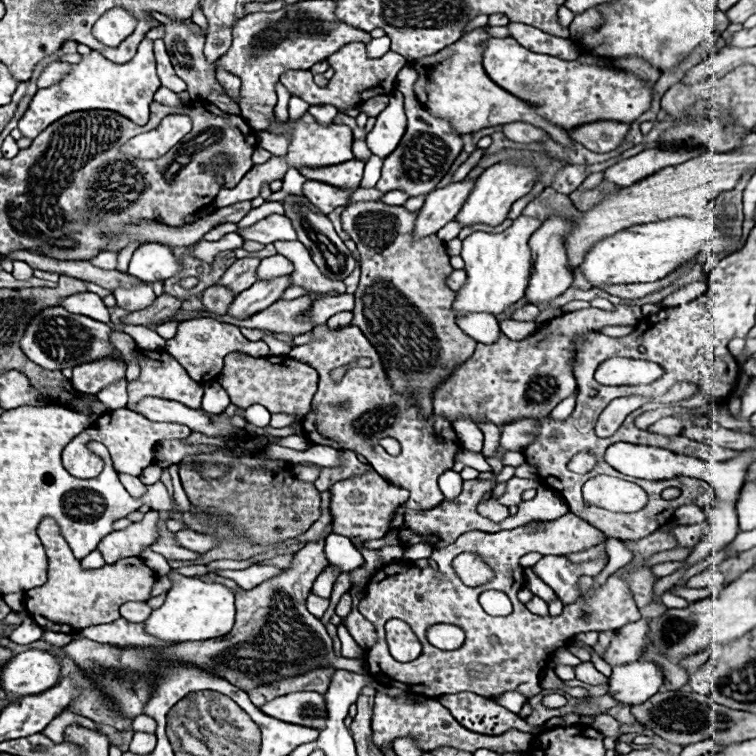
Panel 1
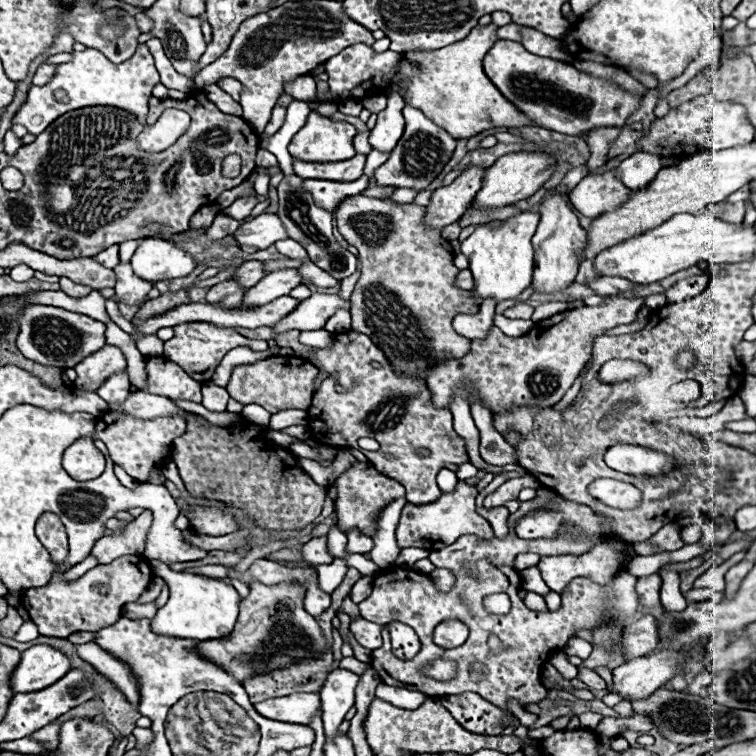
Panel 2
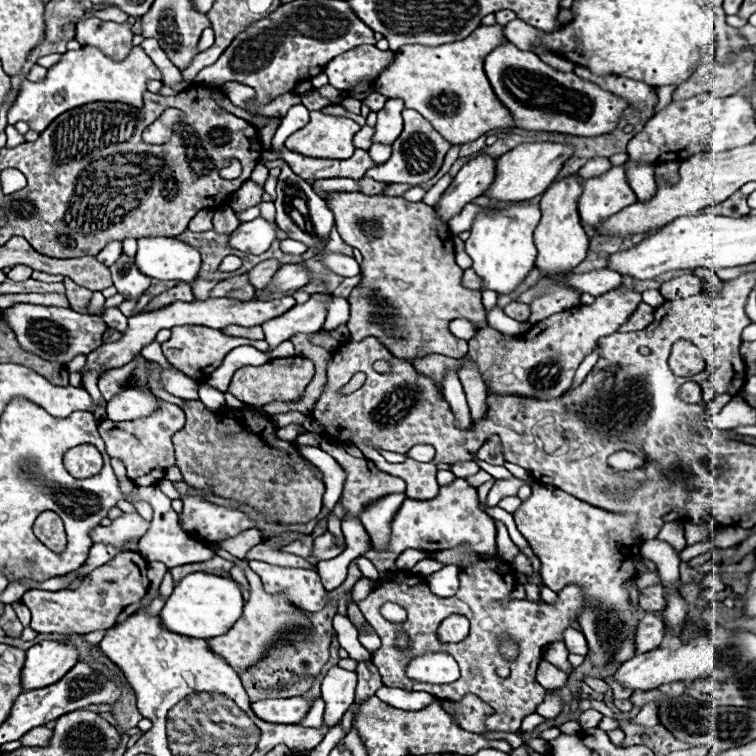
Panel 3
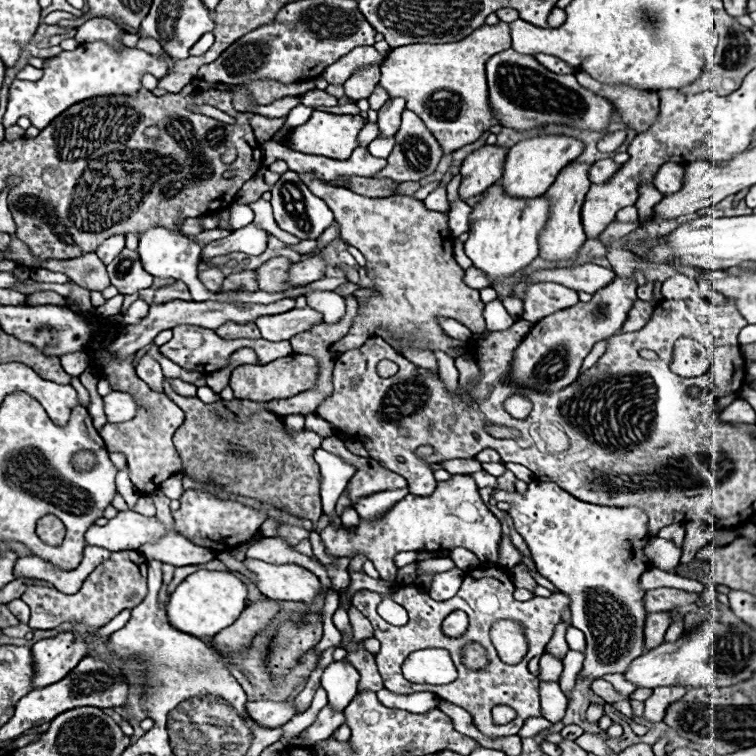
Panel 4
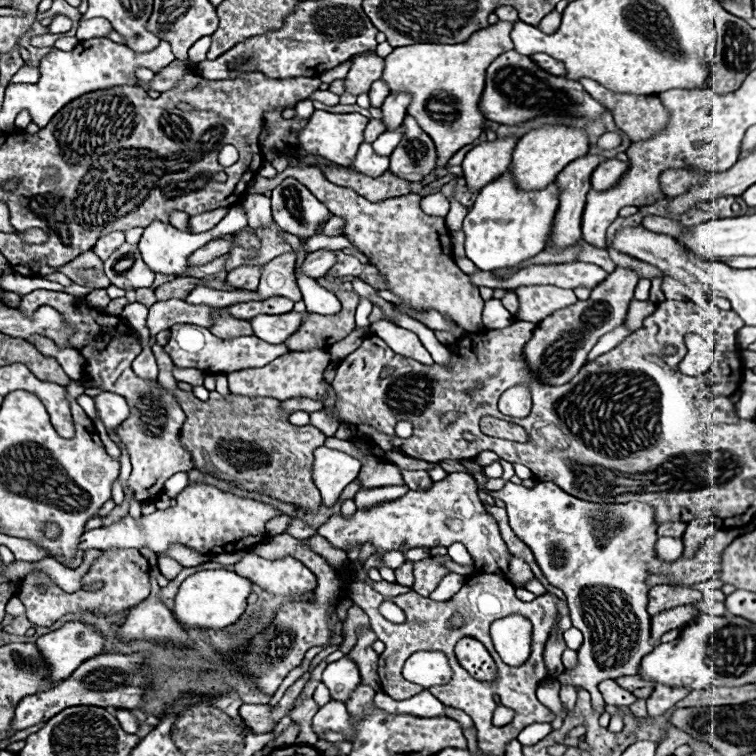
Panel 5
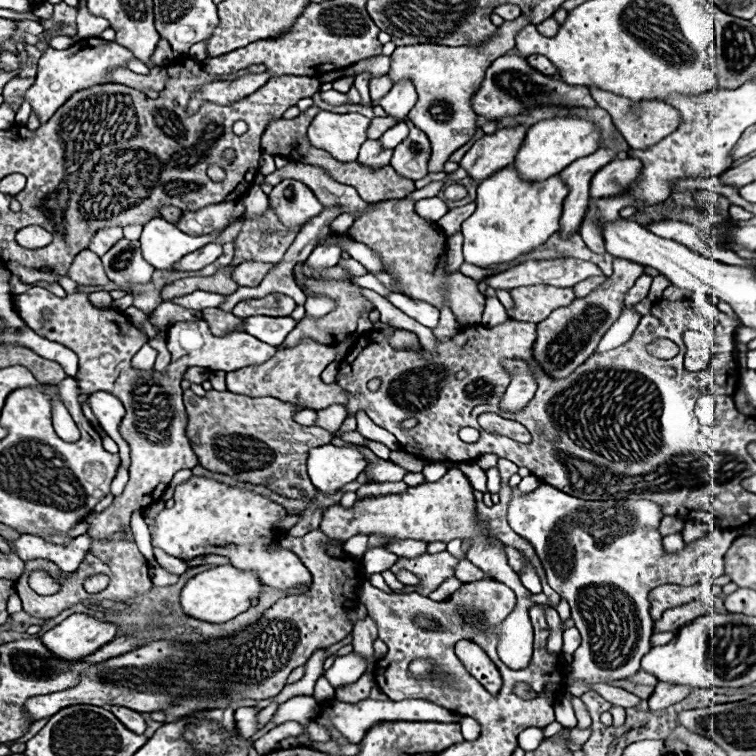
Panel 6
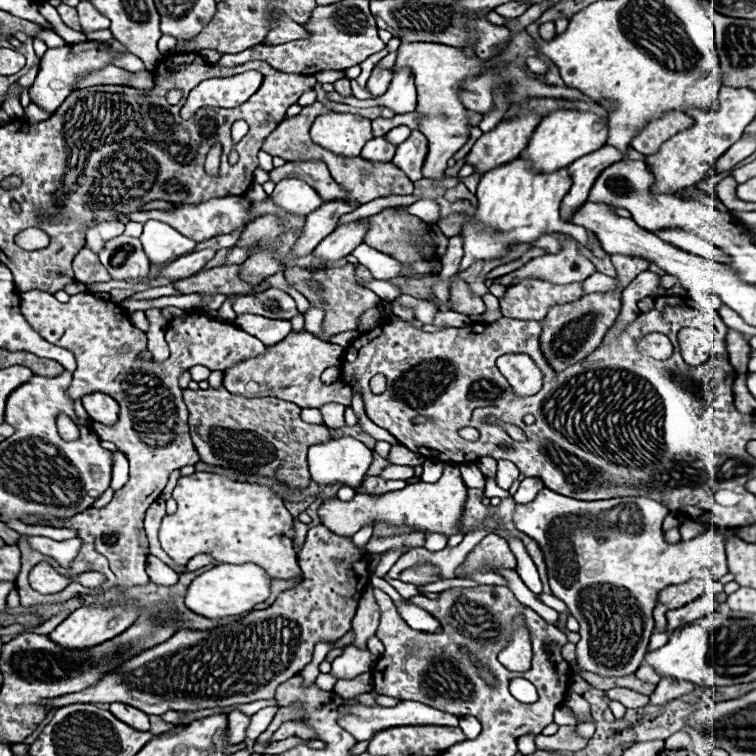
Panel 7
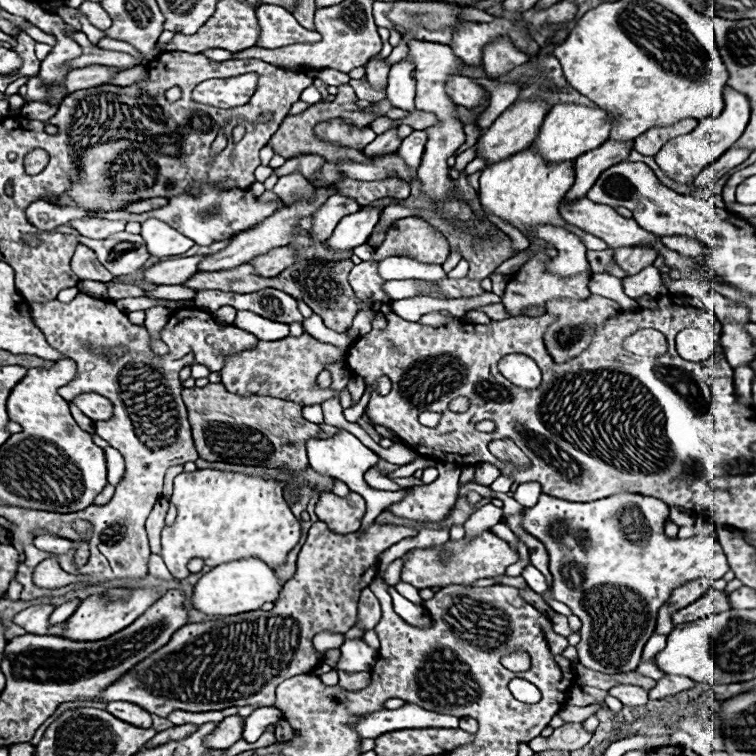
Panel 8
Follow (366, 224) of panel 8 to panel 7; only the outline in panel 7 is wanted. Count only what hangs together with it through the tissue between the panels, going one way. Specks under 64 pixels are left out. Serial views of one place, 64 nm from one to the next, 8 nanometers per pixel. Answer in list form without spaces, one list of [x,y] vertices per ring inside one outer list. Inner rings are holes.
[[[360,220],[346,224],[346,226],[338,226],[328,238],[324,238],[324,242],[320,242],[320,246],[316,246],[314,256],[322,258],[326,262],[332,260],[340,260],[346,254],[350,254],[358,244],[362,244],[362,238],[366,234],[366,224]]]

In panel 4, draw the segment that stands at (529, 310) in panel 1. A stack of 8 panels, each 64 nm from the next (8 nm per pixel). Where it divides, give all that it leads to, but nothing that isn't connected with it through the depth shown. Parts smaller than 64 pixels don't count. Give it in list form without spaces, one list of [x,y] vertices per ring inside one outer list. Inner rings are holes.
[[[510,296],[510,298],[506,298],[504,302],[504,308],[506,308],[506,312],[514,318],[514,320],[522,320],[522,308],[524,308],[524,304],[522,304],[522,300],[518,300],[518,298],[514,298],[514,296]]]

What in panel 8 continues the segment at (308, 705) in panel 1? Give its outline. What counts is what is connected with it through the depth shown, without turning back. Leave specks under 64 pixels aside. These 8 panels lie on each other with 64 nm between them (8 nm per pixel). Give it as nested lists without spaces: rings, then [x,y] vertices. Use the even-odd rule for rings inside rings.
[[[234,714],[234,716],[226,716],[218,726],[216,730],[206,736],[206,746],[212,748],[212,750],[224,750],[224,748],[230,748],[232,744],[236,744],[240,738],[242,738],[242,730],[244,730],[244,724],[242,724],[242,716]]]

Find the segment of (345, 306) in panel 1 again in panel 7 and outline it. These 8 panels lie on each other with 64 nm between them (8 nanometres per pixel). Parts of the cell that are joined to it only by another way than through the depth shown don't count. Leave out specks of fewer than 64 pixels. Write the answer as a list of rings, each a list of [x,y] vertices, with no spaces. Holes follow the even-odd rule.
[[[256,314],[238,316],[236,326],[242,328],[244,332],[256,336],[258,340],[262,340],[266,346],[282,342],[292,332],[290,320],[272,320],[272,318],[264,318],[264,316],[256,316]]]

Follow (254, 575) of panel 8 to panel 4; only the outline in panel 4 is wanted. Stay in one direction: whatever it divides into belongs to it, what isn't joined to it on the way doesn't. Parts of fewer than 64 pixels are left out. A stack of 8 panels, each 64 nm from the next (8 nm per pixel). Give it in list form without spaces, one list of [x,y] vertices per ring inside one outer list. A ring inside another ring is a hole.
[[[198,570],[186,576],[186,580],[174,590],[166,606],[166,616],[176,630],[192,634],[196,638],[204,638],[214,636],[220,630],[228,628],[244,608],[246,608],[246,586],[236,576],[232,576],[230,572]]]

